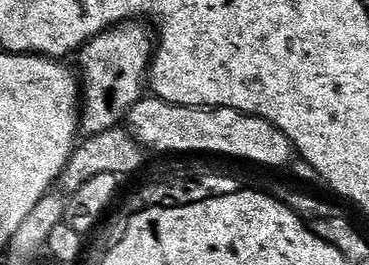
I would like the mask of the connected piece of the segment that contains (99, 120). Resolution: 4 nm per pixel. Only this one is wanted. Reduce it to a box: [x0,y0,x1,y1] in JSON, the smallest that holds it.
[79,21,155,136]

